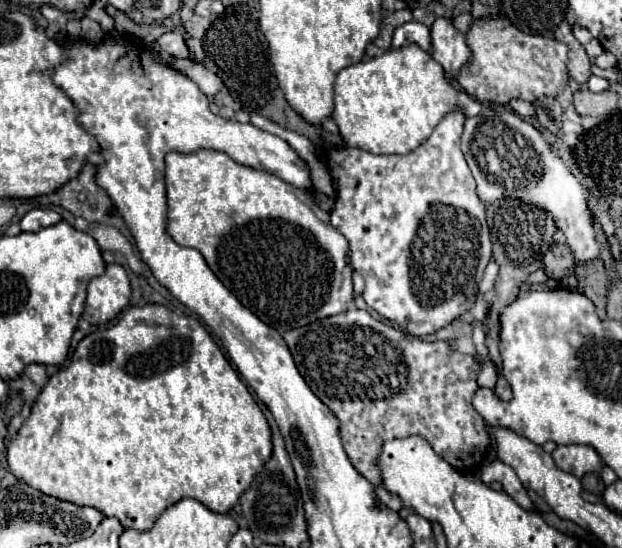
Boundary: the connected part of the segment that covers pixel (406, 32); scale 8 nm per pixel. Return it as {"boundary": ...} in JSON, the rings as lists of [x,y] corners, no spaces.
{"boundary":[[[414,20],[398,26],[396,32],[394,32],[392,48],[400,48],[400,46],[408,46],[408,44],[418,44],[422,50],[430,52],[430,50],[432,50],[430,30],[428,30],[424,24],[414,22]]]}

